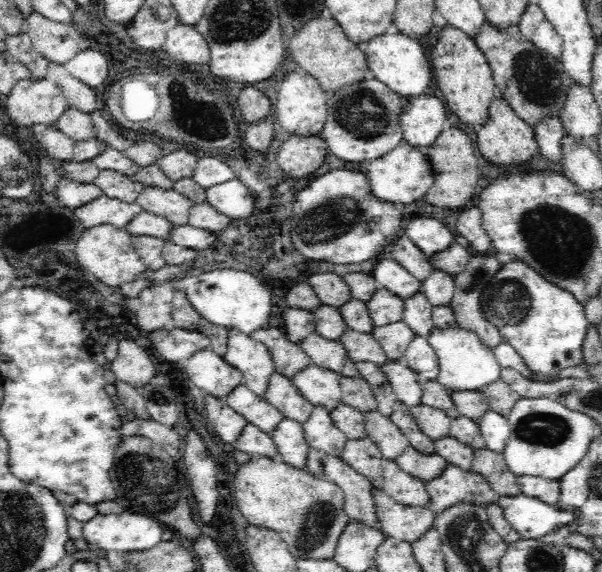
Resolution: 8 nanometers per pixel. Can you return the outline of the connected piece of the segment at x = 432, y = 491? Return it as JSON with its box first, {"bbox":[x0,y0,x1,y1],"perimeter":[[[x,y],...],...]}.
{"bbox":[425,463,498,514],"perimeter":[[[447,463],[447,467],[426,484],[430,499],[425,507],[436,514],[445,511],[459,500],[471,500],[486,506],[498,498],[491,484],[481,474],[463,471],[451,463]]]}

